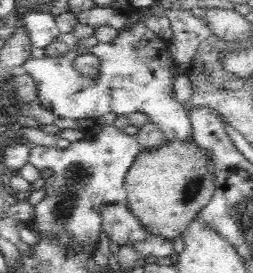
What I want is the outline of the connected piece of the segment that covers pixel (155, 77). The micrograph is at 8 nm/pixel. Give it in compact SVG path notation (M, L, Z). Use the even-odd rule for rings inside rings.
M139 23L131 31L121 29L120 35L112 42L99 43L92 47L77 44L71 51L67 51L65 55L59 55L59 57L29 58L21 67L20 72L31 75L31 79L35 81L35 87L37 87L38 101L47 111L51 111L55 117L61 117L61 119L87 119L87 117L97 118L109 112L116 113L118 116L135 113L147 114L149 119L161 125L166 139L184 140L193 133L192 123L189 112L183 106L183 100L175 99L174 96L175 83L171 77L171 65L173 63L174 58L171 50L169 50L168 42L145 25ZM88 52L92 52L102 60L101 77L95 79L95 81L88 79L88 77L81 77L77 74L77 71L73 70L73 59L77 55L85 55Z

